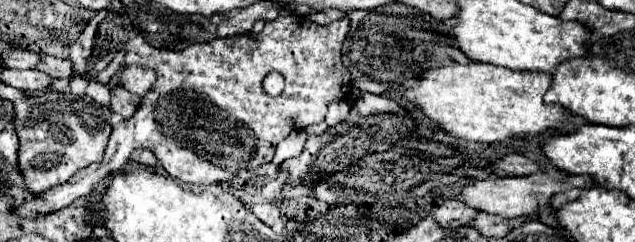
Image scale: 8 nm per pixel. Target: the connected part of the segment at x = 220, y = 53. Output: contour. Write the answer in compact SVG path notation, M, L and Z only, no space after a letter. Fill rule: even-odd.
M278 16L268 20L260 34L236 34L230 38L216 38L204 44L192 44L182 52L158 50L144 42L142 36L132 38L126 44L126 60L136 60L138 64L150 66L156 72L156 82L146 92L130 120L122 120L112 126L112 134L104 152L102 162L90 164L88 168L78 170L68 182L58 184L32 200L24 200L18 206L18 216L44 216L70 206L76 198L88 196L94 186L118 172L130 158L132 150L148 148L160 160L164 170L180 180L192 182L198 186L218 184L232 180L240 170L252 170L260 164L272 162L276 144L290 134L290 130L302 130L310 124L325 120L328 104L346 98L352 92L352 78L348 68L342 64L342 42L350 30L350 18L318 26L302 16ZM272 70L278 70L286 78L286 88L280 96L272 98L262 90L262 80Z

